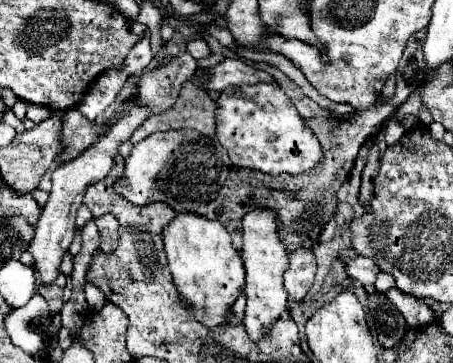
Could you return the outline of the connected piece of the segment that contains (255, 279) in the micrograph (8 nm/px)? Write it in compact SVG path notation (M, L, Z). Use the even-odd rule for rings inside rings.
M251 208L243 216L243 262L245 262L245 326L251 340L259 340L265 326L275 322L287 310L287 292L283 286L283 274L287 270L289 252L283 248L283 242L277 232L277 212L271 208Z

